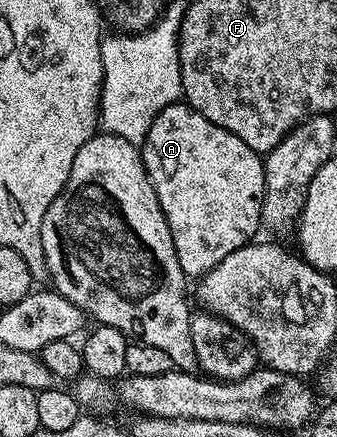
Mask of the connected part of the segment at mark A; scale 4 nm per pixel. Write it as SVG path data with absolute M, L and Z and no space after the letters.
M178 101L167 109L163 109L159 113L159 117L155 117L155 121L151 125L144 143L140 144L139 150L145 171L149 174L151 185L159 197L159 205L163 209L163 217L167 217L167 225L171 229L171 237L175 241L175 257L179 261L179 265L186 277L200 277L207 274L211 269L215 269L215 265L219 265L223 261L223 257L227 257L227 253L235 253L235 249L245 246L246 243L256 236L253 234L256 233L257 227L259 231L259 228L262 226L261 206L265 196L265 164L262 156L258 152L251 150L247 145L243 145L243 141L239 141L239 137L235 137L235 133L215 125L215 121L207 121L207 117L203 117L203 113L199 113L194 107L190 107L184 101Z

